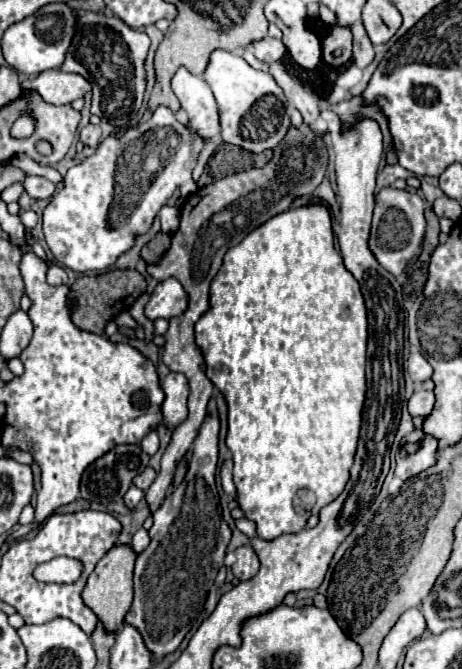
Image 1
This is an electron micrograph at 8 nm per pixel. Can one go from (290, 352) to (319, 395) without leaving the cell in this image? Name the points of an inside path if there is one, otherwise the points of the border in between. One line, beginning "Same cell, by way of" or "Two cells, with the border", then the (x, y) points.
Same cell, by way of (300, 391)

